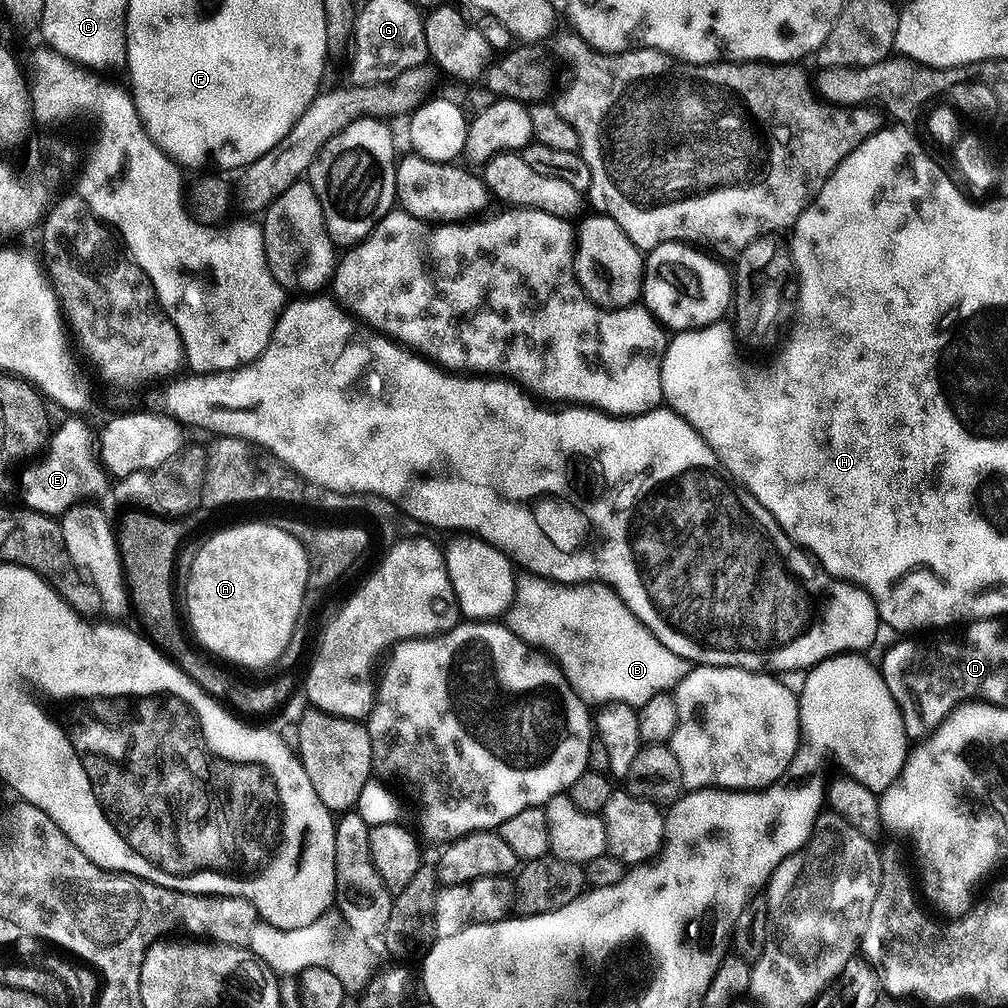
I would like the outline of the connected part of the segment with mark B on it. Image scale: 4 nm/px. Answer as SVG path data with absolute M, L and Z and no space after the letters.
M521 575L506 623L515 636L551 657L568 685L589 706L645 704L654 694L672 692L690 667L689 660L666 650L654 638L613 588L599 582L557 584Z

